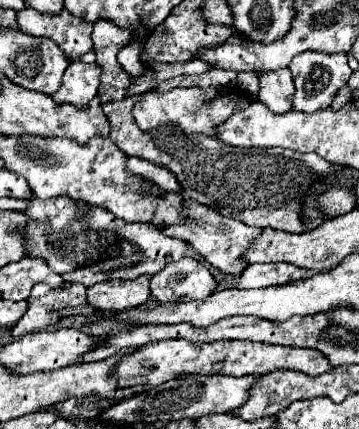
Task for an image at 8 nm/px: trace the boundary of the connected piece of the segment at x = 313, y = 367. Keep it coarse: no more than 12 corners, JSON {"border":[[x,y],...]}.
{"border":[[167,339],[115,367],[141,391],[185,373],[321,375],[321,351],[253,341]]}

